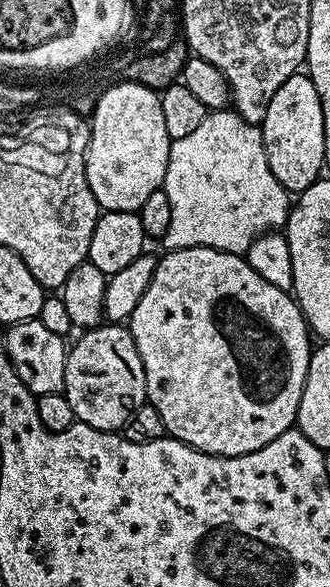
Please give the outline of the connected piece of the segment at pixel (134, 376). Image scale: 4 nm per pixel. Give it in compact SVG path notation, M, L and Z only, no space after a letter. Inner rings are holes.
M101 323L94 329L81 332L80 338L68 351L66 359L66 375L64 376L64 398L74 407L77 422L101 429L103 433L123 430L138 407L146 404L146 371L142 367L142 359L138 355L138 347L132 338L131 328L120 323Z

